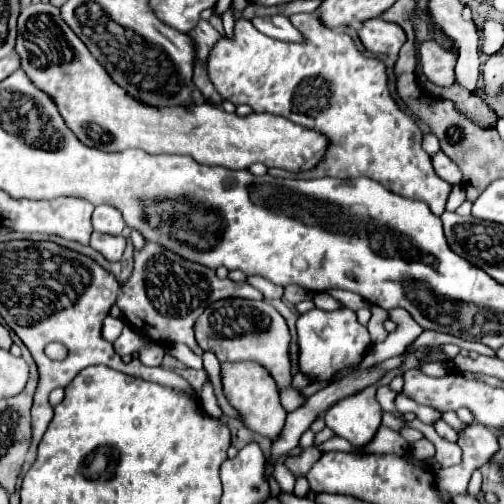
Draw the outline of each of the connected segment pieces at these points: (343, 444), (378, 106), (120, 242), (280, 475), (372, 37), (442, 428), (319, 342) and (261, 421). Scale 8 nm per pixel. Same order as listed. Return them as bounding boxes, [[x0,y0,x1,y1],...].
[[318,437,356,451],[208,13,452,215],[90,233,126,261],[274,465,296,493],[358,17,406,55],[434,421,458,443],[298,307,370,379],[222,363,288,441]]

